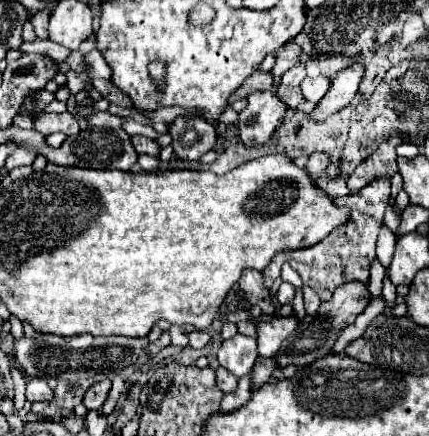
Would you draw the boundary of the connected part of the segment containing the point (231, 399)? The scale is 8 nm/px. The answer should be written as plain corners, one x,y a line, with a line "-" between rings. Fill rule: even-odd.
247,374
245,378
239,378
239,384
237,384
237,390
229,392
223,396
223,402
221,402
221,412
231,412
231,410
237,410
239,406
243,406
247,400
251,398
251,374

